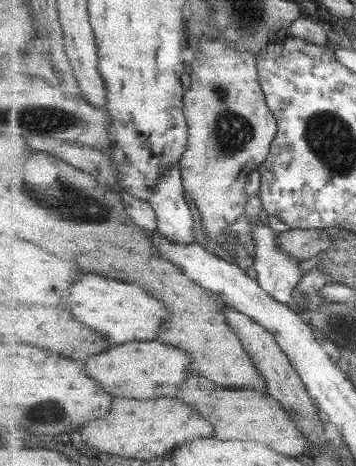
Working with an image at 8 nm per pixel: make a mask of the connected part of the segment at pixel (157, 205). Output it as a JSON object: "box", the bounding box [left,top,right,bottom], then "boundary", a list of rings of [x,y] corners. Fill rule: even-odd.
{"box":[149,163,195,245],"boundary":[[[177,163],[166,171],[149,199],[159,221],[157,231],[180,245],[195,242],[194,215],[185,195],[184,176]]]}

